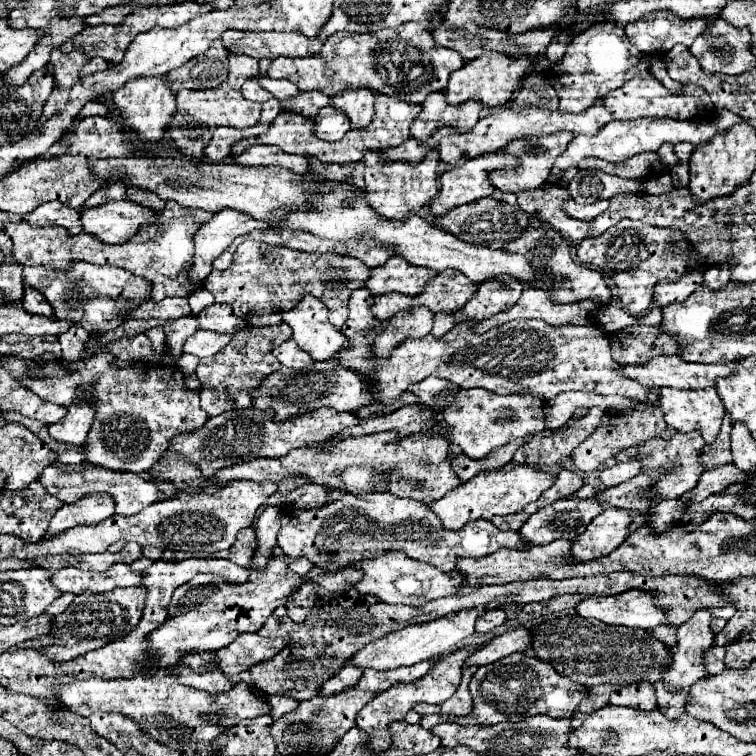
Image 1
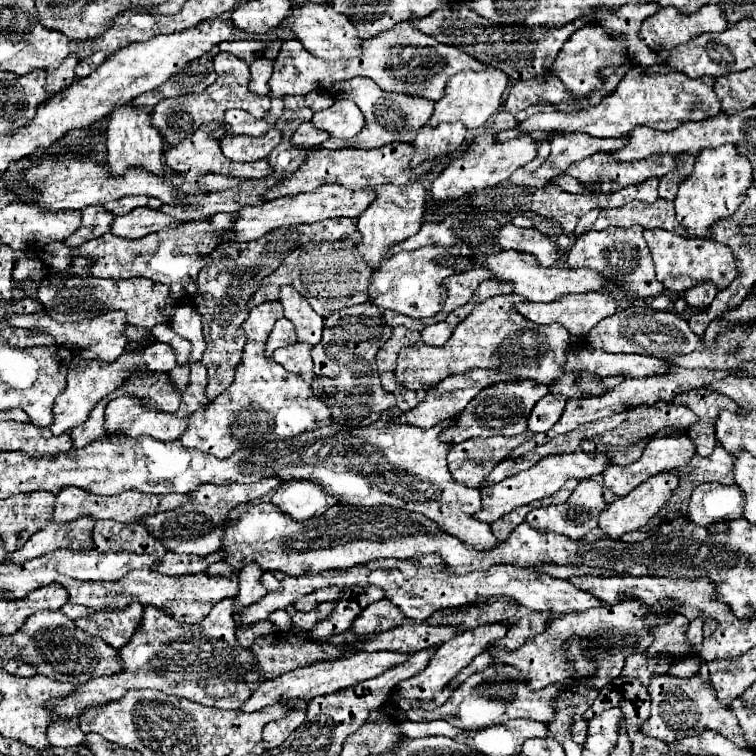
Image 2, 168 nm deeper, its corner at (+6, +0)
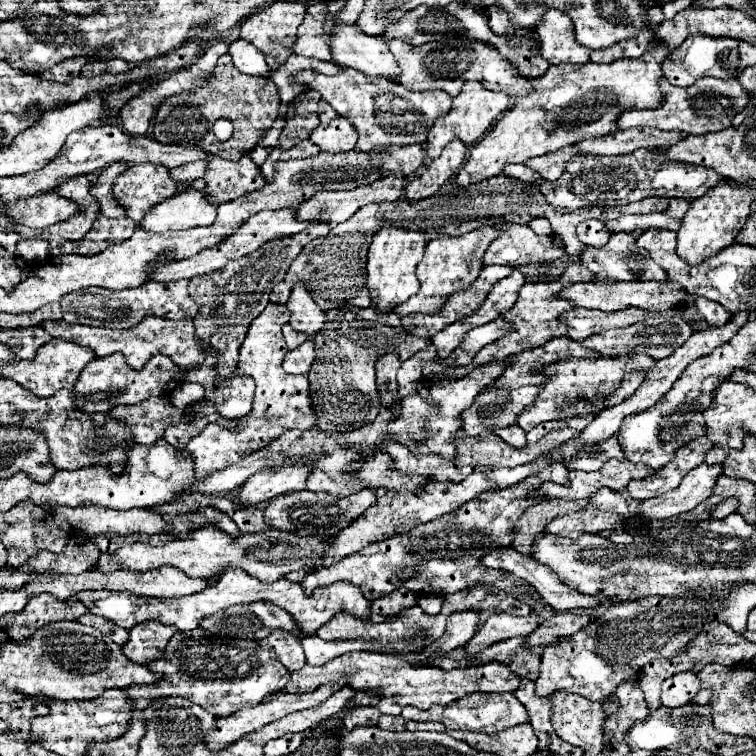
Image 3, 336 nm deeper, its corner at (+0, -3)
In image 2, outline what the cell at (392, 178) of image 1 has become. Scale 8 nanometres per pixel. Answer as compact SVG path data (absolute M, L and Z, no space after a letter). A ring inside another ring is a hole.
M410 182L406 186L378 186L376 194L376 200L358 218L358 232L362 236L360 252L372 270L378 270L380 264L392 256L390 248L394 244L404 242L420 230L426 204L426 190L422 182Z

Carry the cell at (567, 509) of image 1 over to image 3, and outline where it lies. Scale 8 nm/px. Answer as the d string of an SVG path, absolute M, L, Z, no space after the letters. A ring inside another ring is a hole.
M598 489L590 499L588 505L572 515L556 517L546 523L546 531L562 537L578 537L580 533L600 533L600 531L614 531L624 525L628 519L628 503L626 499L616 493L614 489Z

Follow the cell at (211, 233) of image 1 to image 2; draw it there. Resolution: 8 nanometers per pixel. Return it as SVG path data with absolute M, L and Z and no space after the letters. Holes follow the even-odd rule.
M322 184L312 192L304 192L304 194L296 194L296 196L282 196L276 198L268 204L262 206L246 206L238 212L238 220L236 220L236 232L226 234L228 238L234 236L234 240L238 242L248 242L254 238L260 238L262 234L280 228L280 226L294 226L294 224L312 224L312 222L320 222L326 218L358 218L368 206L370 202L376 198L374 188L360 188L360 190L348 190L340 184Z

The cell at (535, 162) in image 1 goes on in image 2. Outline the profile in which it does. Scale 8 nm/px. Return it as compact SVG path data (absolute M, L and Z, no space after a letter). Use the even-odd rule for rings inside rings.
M558 134L550 138L552 152L548 160L534 172L536 178L552 180L568 170L570 164L580 162L596 152L614 152L626 146L628 138L590 138L588 134Z

